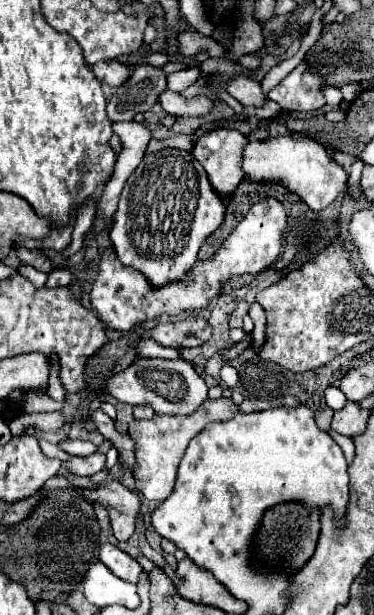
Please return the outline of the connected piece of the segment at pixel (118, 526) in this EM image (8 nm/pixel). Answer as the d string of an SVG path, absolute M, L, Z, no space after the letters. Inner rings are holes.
M114 480L98 488L82 488L82 494L88 502L100 502L108 508L112 530L118 540L128 540L134 534L134 524L142 508L138 494Z

